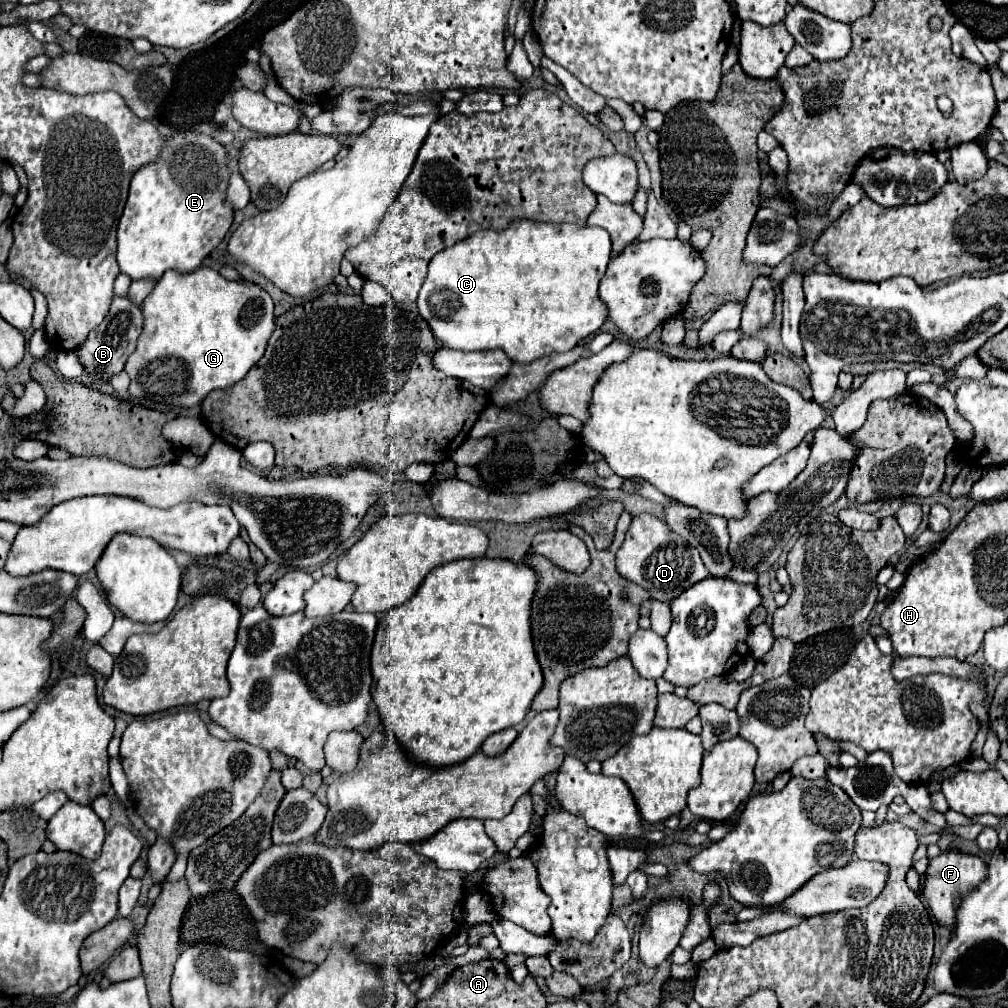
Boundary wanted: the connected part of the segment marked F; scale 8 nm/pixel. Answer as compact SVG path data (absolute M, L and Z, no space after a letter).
M943 852L937 858L929 860L929 868L925 872L925 882L923 882L923 896L927 898L927 904L935 916L935 920L945 926L953 928L955 926L955 908L959 906L959 896L963 892L969 892L975 888L975 884L983 882L983 876L987 876L987 864L971 854L959 854L959 852Z

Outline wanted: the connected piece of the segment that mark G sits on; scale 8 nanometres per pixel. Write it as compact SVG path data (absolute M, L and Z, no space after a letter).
M201 266L191 274L169 270L143 302L143 330L139 334L135 352L125 364L125 372L131 378L129 394L133 400L147 398L151 402L193 408L201 404L209 392L231 388L243 380L251 366L263 356L273 330L273 300L257 284L229 282L207 266Z

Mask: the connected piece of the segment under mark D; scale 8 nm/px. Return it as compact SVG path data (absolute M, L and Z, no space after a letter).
M639 514L633 518L627 538L623 546L617 550L617 570L627 578L649 590L651 598L671 602L681 592L691 588L695 582L711 576L699 556L699 552L689 546L679 534L671 532L669 526L651 516L651 514Z

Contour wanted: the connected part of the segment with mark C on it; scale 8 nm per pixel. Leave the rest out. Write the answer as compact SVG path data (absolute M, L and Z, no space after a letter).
M519 220L511 224L503 232L475 232L467 240L441 250L429 264L429 274L427 280L419 292L417 298L417 308L423 320L427 320L435 340L439 346L487 346L487 348L501 348L513 362L517 364L531 364L547 354L553 352L567 352L575 346L579 346L587 336L593 336L601 330L601 326L607 320L607 306L599 300L599 282L605 276L607 264L611 260L611 240L607 236L607 230L601 228L591 228L591 226L575 226L575 224L543 224L543 222L531 222L531 220Z

